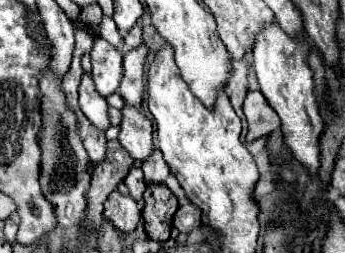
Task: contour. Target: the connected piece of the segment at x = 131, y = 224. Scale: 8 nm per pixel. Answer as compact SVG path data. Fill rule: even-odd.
M113 191L103 203L103 217L109 219L117 231L127 235L135 231L141 219L141 207L129 195L121 195L119 191Z

